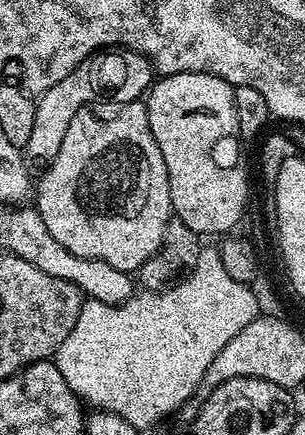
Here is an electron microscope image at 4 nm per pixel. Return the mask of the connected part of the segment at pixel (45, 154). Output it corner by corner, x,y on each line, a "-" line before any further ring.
110,47
83,59
67,79
59,79
55,87
36,98
35,123
23,147
26,165
33,171
48,169
55,155
59,155
59,147
63,144
63,135
67,135
67,127
71,127
71,119
75,119
80,109
92,106
92,101
114,101
112,104
117,107
140,101
148,94
154,80
152,63
134,49

